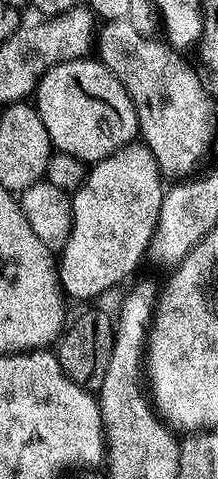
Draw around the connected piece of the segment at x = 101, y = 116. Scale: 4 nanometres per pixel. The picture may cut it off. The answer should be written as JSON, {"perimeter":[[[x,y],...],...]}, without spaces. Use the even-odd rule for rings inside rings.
{"perimeter":[[[97,59],[53,65],[38,80],[36,108],[48,130],[51,146],[87,163],[97,163],[139,136],[138,116],[128,91]]]}

